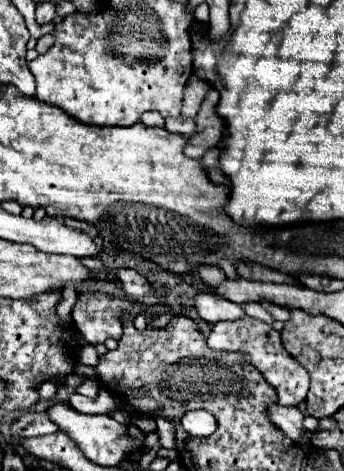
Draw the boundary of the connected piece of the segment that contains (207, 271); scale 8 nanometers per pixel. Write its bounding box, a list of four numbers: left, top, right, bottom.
[196,265,226,285]

